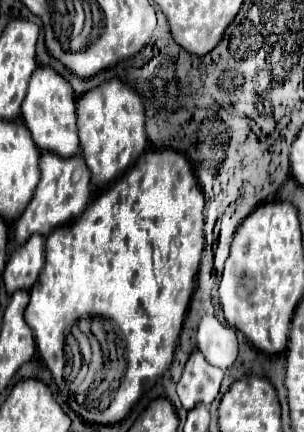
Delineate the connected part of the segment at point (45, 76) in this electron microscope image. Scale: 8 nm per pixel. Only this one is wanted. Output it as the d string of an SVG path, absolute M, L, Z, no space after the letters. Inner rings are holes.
M40 66L34 70L22 102L22 122L30 130L32 140L40 150L56 152L58 156L78 154L80 140L76 132L76 98L72 86L50 66Z

